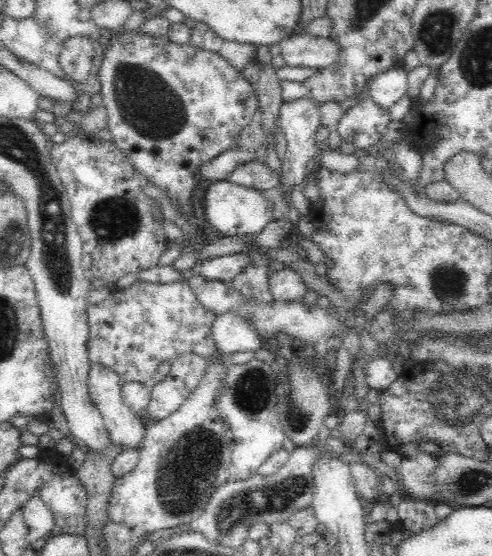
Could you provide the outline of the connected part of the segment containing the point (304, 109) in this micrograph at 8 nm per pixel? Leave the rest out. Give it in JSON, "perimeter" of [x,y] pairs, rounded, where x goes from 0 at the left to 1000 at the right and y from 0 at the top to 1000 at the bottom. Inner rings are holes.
{"perimeter":[[[608,176],[600,183],[577,183],[569,192],[569,205],[565,209],[563,230],[569,230],[579,241],[583,252],[583,268],[573,291],[575,315],[575,342],[583,356],[591,351],[600,335],[616,331],[616,324],[624,313],[624,291],[644,279],[644,257],[640,254],[640,241],[644,230],[654,225],[650,218],[650,187],[644,187],[630,176]]]}

